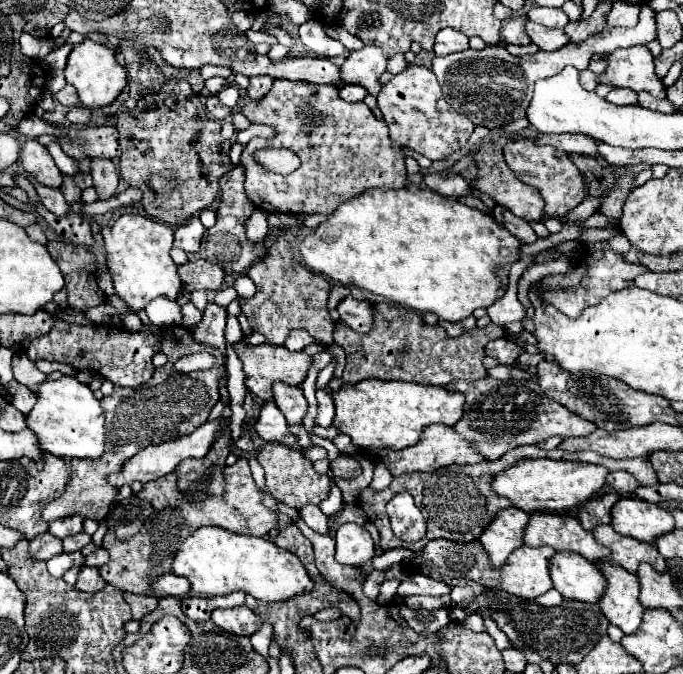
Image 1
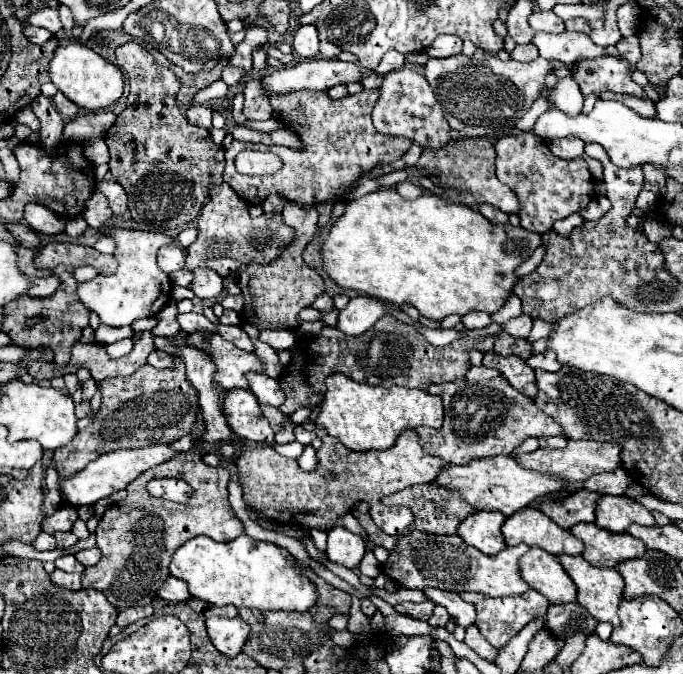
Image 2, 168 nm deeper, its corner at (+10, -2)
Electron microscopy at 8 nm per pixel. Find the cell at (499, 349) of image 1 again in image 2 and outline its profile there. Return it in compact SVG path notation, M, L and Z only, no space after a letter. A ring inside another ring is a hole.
M486 352L482 364L488 366L488 368L496 368L496 370L510 382L510 386L516 388L518 392L522 392L524 396L536 398L538 386L536 386L534 370L532 370L522 358L516 358L516 356L500 358L498 354Z

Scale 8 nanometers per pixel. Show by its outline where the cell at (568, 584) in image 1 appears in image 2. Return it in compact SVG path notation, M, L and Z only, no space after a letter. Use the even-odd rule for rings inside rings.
M530 548L520 558L520 576L530 588L548 598L550 604L568 604L576 600L576 586L560 562L542 548Z

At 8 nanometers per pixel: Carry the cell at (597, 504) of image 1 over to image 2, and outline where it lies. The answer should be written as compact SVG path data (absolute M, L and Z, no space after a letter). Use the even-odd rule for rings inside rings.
M576 490L562 498L548 498L540 504L540 510L552 518L560 528L572 528L578 522L594 522L596 500L600 494L588 490Z

